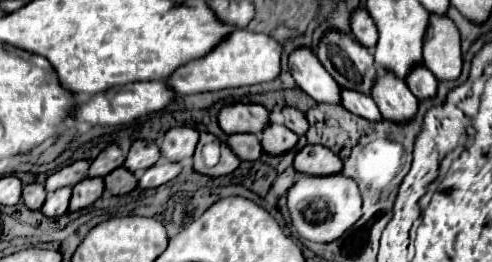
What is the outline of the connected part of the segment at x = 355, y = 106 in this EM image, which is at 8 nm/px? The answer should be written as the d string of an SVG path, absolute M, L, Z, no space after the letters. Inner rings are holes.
M342 90L342 106L356 114L362 116L364 120L382 120L378 106L370 98L370 94L358 94L354 90Z

